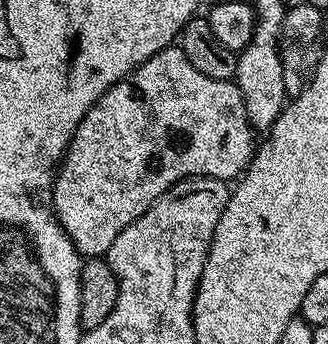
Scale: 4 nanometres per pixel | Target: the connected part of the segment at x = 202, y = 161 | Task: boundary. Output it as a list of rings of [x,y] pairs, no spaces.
[[[174,44],[165,46],[160,52],[156,52],[156,56],[144,60],[144,64],[137,66],[125,80],[109,86],[98,97],[94,106],[88,108],[88,112],[75,128],[70,145],[67,146],[54,175],[52,189],[48,194],[49,201],[52,203],[52,213],[83,259],[102,258],[108,252],[108,248],[112,248],[112,240],[116,240],[116,236],[120,236],[120,232],[124,232],[124,228],[128,228],[130,222],[135,222],[155,200],[167,193],[171,189],[169,186],[174,186],[185,178],[202,178],[205,174],[211,174],[210,178],[214,180],[227,180],[226,178],[234,180],[245,174],[247,166],[254,159],[256,149],[254,137],[256,131],[250,126],[248,116],[245,115],[244,100],[241,99],[241,92],[236,82],[212,80],[212,76],[204,76],[204,72],[196,72],[196,68],[192,68],[188,56],[184,56],[181,48]]]

